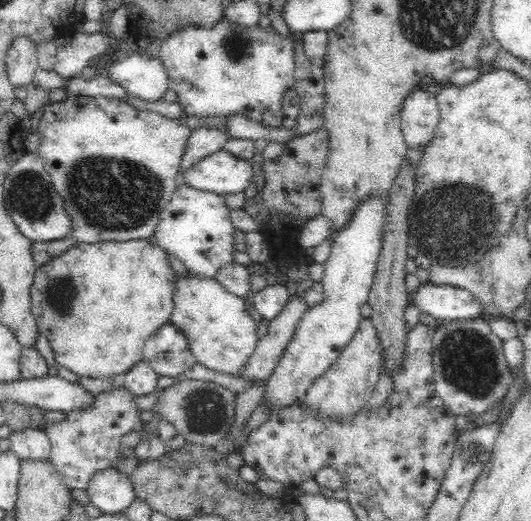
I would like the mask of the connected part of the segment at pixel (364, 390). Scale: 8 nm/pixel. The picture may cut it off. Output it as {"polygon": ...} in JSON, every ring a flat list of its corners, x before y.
{"polygon":[[370,318,359,321,357,331,350,338,349,343,341,350,341,355,329,366,321,377,313,381,303,397,299,397,295,404,303,404,306,409,319,413,322,417,334,420,335,418,352,418,367,405,371,399,373,389,383,367,383,346,377,334,377,328]]}

